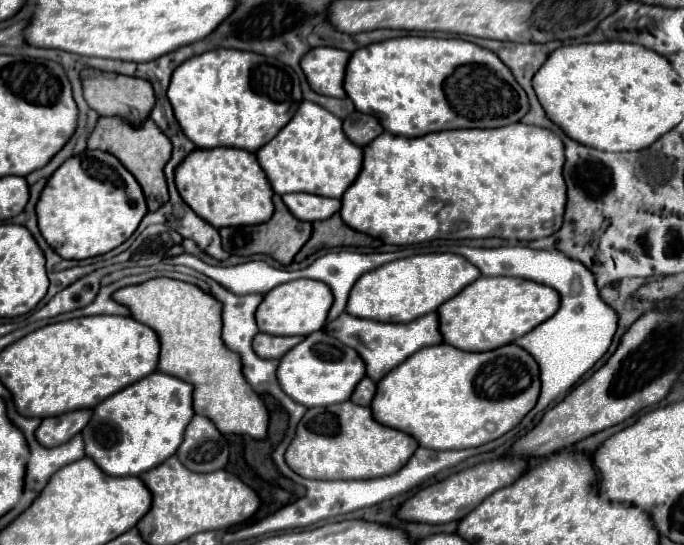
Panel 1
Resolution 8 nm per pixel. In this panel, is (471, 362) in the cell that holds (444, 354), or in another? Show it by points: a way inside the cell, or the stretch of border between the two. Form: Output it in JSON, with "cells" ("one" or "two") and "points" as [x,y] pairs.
{"cells":"one","points":[[458,356]]}

